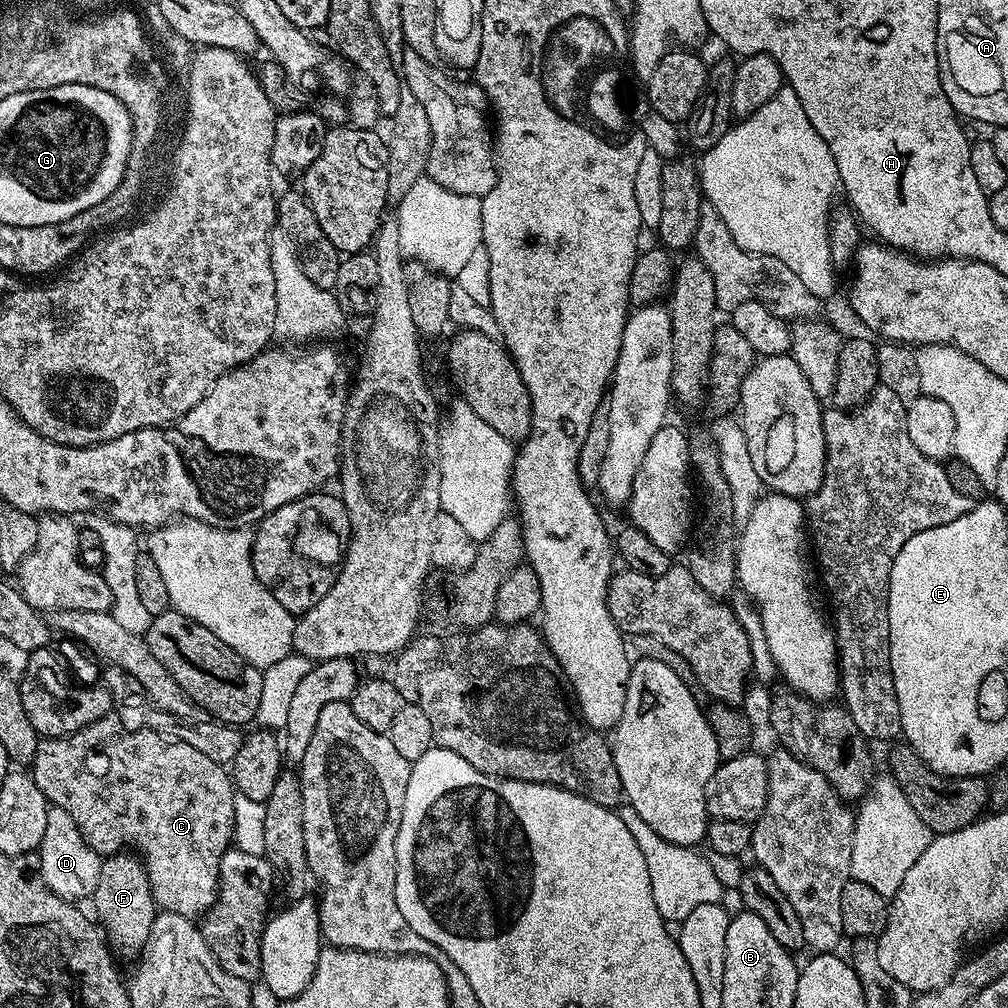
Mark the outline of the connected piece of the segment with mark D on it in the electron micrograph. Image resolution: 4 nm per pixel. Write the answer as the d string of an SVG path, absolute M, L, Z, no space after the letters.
M55 806L49 807L46 814L46 834L42 834L42 842L38 851L40 873L46 886L50 886L54 894L73 902L87 901L91 897L92 891L98 886L102 857L84 841L74 818L70 818L66 810Z

